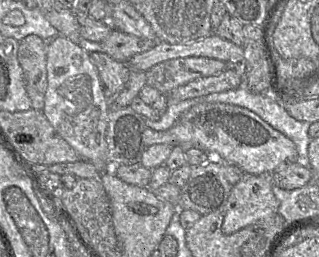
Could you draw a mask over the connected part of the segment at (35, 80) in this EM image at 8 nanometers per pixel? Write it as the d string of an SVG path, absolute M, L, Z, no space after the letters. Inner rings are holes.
M28 35L19 41L17 58L23 70L27 94L32 108L43 110L47 90L47 41Z

